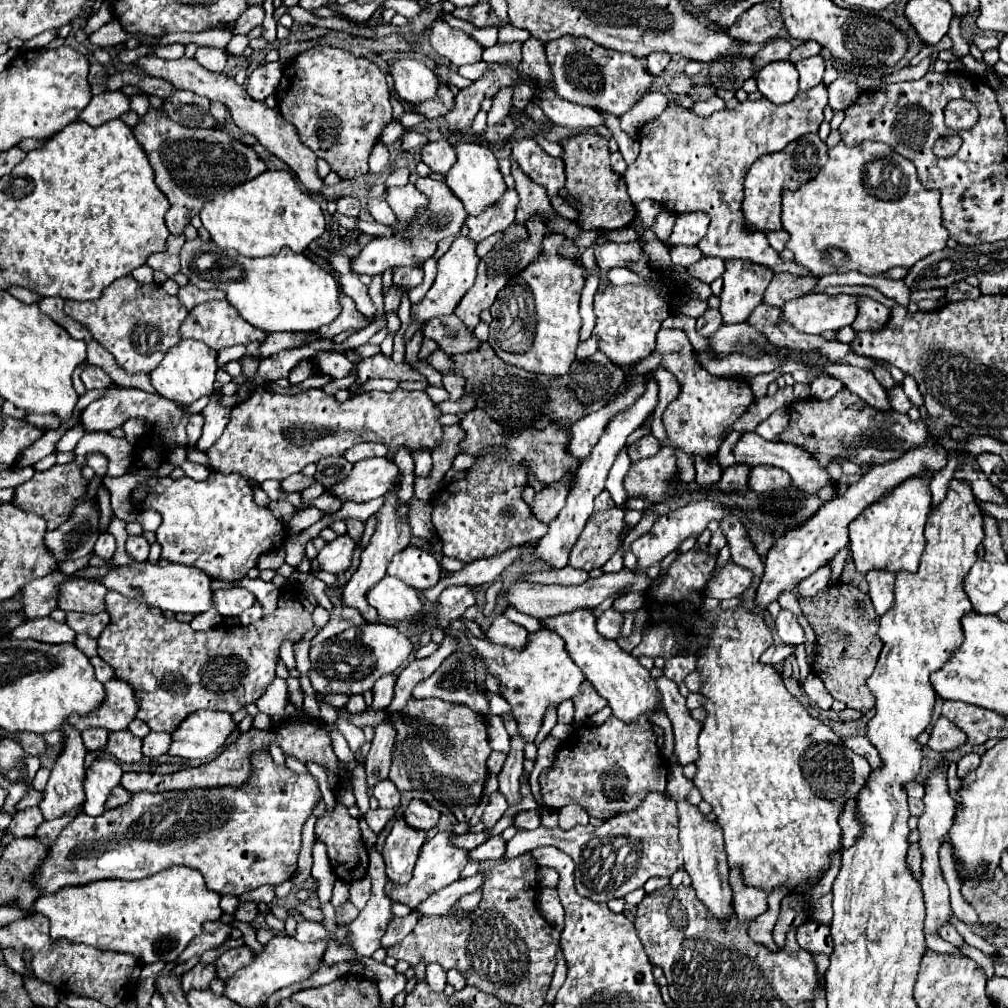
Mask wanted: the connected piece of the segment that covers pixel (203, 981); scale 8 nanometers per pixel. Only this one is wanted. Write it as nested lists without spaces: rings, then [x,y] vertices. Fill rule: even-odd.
[[[199,961],[193,969],[189,969],[183,975],[183,991],[191,991],[191,989],[209,989],[211,979],[217,977],[217,969],[215,963],[203,963]]]

